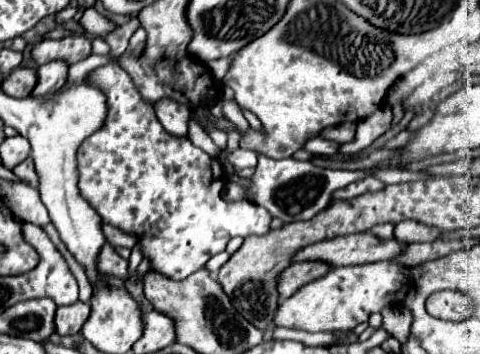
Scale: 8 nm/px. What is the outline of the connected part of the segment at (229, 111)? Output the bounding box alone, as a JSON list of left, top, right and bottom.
[223,101,250,132]

